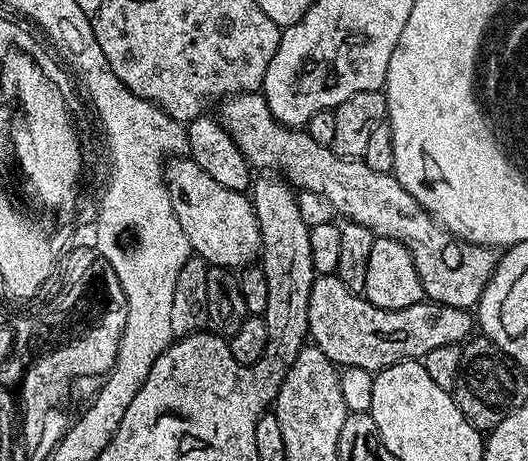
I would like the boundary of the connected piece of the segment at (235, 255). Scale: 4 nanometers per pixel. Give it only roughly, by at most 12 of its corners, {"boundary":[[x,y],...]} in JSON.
{"boundary":[[188,156],[165,187],[189,249],[210,266],[258,261],[263,232],[242,191]]}

